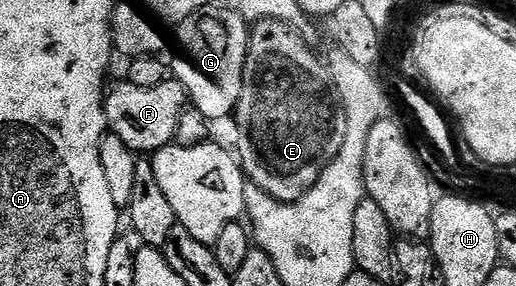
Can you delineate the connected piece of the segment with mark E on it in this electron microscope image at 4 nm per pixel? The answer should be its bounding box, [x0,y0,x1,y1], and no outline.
[237,19,347,203]

